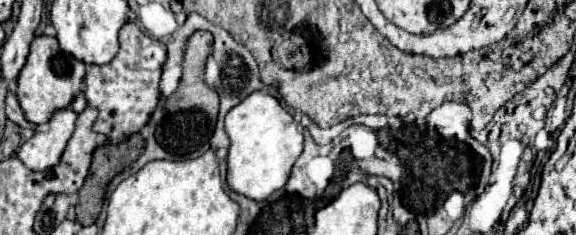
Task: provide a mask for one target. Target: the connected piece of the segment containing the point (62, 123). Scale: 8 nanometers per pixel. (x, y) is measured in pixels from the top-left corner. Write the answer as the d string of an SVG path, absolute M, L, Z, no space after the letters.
M70 106L56 110L56 114L20 146L18 158L30 170L48 170L56 166L66 148L66 142L74 132L74 122L76 112Z

